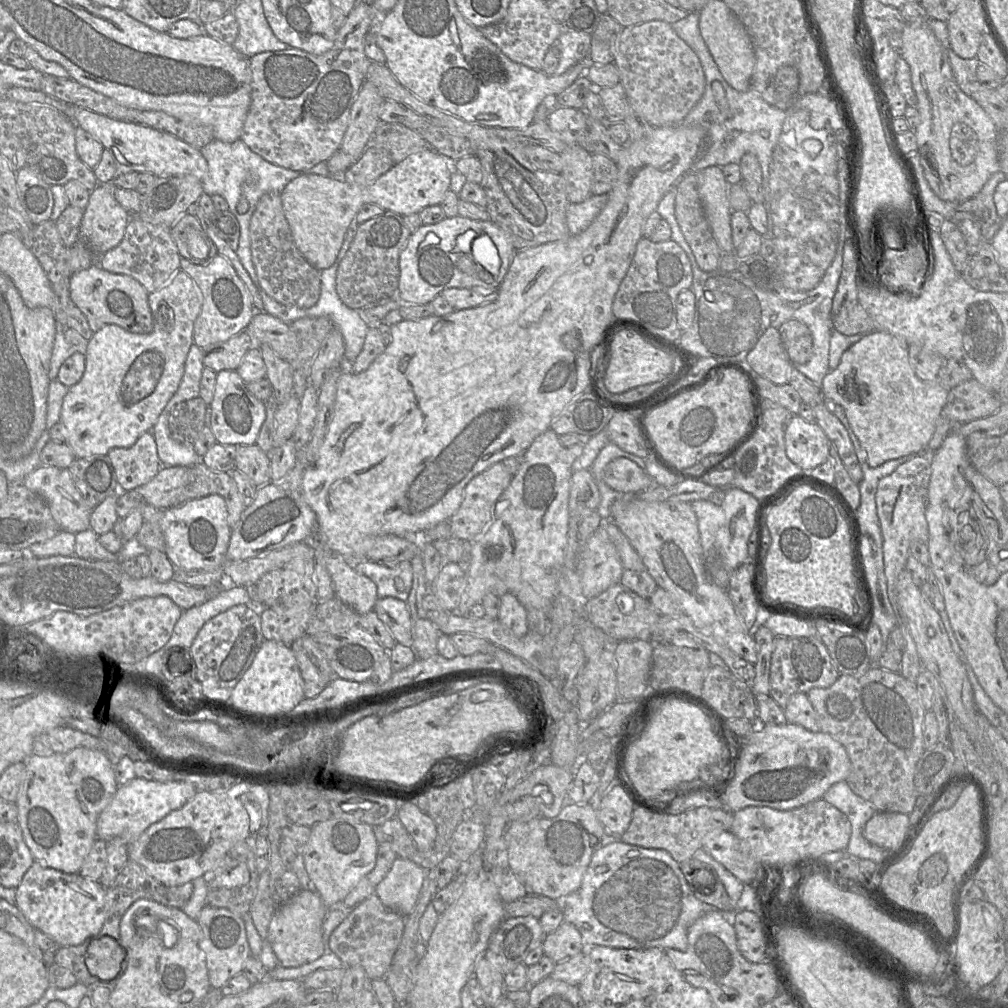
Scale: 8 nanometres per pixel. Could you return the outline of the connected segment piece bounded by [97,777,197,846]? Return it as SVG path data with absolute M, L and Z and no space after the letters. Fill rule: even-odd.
M135 777L118 787L109 804L99 814L97 837L106 842L120 837L129 846L152 824L185 805L196 792L195 787L186 782L159 782Z

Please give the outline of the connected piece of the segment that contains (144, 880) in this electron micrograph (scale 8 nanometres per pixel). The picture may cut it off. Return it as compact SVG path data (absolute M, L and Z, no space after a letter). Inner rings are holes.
M128 859L113 884L106 888L106 916L98 935L111 936L118 941L121 919L128 908L137 900L148 899L168 907L182 908L190 899L192 891L192 882L179 886L166 886L154 879L140 864Z

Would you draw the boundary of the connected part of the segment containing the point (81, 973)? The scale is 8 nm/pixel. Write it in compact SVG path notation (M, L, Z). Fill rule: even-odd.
M90 940L75 946L59 946L55 953L55 963L67 967L75 975L77 982L88 985L107 985L113 987L118 977L102 980L93 975L85 965L85 956Z

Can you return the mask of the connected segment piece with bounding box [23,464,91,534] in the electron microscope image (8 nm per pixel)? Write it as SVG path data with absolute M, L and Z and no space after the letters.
M41 464L26 475L23 484L46 502L60 530L76 534L90 528L91 510L88 509L87 502L76 488L68 468Z

